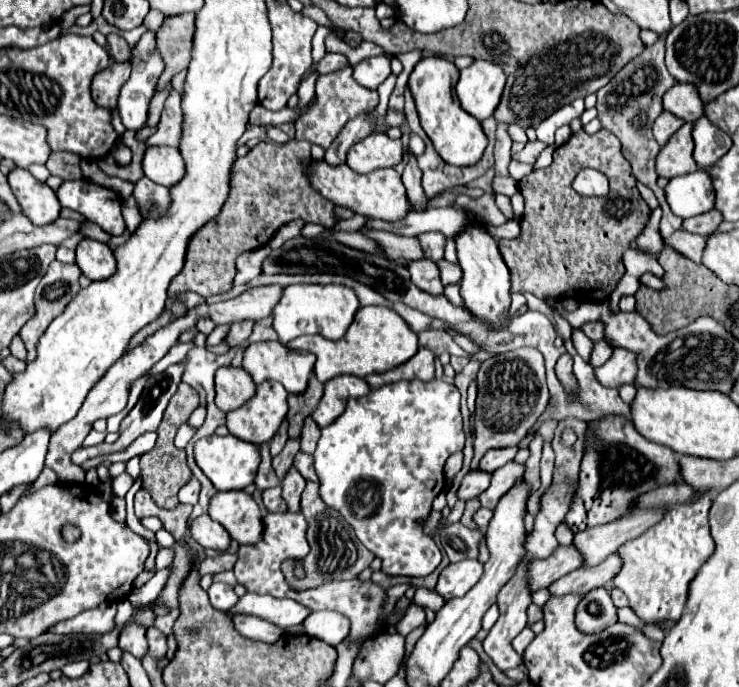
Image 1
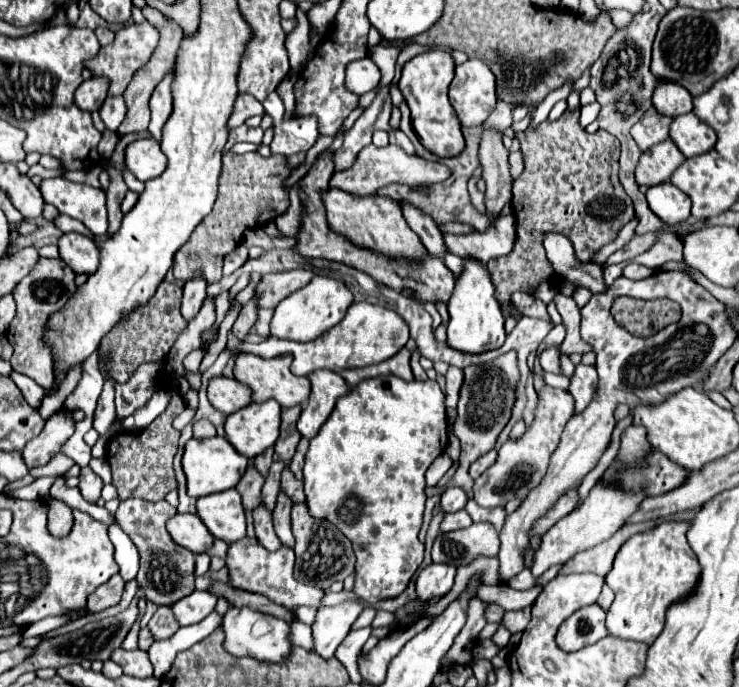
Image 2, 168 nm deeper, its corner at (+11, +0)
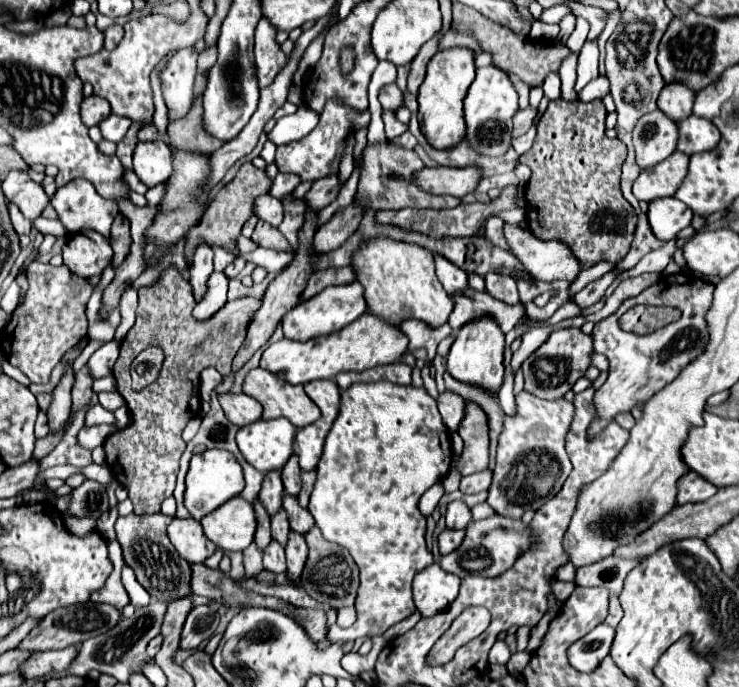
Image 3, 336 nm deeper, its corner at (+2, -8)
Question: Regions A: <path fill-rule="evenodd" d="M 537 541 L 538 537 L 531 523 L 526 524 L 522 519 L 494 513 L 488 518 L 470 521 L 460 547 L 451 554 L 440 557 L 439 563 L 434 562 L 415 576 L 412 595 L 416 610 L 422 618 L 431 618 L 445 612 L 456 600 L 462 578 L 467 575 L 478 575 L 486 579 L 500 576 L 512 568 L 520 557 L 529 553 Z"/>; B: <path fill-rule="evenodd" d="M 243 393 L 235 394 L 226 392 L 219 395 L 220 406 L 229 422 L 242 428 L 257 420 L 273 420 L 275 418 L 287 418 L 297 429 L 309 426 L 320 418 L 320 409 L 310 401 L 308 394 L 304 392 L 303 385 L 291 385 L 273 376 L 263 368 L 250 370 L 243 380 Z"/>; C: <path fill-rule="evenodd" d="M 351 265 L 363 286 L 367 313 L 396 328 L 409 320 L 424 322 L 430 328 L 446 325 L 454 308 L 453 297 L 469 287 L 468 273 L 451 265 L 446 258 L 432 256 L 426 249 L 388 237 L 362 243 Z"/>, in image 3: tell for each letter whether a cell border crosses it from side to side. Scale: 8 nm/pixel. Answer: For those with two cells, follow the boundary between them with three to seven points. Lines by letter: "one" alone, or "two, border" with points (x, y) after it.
A: two, border (439, 562), (444, 569), (460, 579)
B: two, border (243, 393), (253, 397), (261, 406), (261, 418)
C: two, border (436, 256), (434, 259), (435, 274), (442, 288), (452, 297)

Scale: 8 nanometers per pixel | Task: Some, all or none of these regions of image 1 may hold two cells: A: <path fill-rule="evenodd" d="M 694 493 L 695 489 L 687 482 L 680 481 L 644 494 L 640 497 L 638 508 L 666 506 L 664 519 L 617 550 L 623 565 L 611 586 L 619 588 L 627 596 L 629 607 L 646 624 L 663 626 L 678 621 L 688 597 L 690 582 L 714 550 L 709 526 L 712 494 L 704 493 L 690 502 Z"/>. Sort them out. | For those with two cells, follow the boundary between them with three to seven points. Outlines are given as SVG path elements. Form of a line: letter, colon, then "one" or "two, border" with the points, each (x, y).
A: one

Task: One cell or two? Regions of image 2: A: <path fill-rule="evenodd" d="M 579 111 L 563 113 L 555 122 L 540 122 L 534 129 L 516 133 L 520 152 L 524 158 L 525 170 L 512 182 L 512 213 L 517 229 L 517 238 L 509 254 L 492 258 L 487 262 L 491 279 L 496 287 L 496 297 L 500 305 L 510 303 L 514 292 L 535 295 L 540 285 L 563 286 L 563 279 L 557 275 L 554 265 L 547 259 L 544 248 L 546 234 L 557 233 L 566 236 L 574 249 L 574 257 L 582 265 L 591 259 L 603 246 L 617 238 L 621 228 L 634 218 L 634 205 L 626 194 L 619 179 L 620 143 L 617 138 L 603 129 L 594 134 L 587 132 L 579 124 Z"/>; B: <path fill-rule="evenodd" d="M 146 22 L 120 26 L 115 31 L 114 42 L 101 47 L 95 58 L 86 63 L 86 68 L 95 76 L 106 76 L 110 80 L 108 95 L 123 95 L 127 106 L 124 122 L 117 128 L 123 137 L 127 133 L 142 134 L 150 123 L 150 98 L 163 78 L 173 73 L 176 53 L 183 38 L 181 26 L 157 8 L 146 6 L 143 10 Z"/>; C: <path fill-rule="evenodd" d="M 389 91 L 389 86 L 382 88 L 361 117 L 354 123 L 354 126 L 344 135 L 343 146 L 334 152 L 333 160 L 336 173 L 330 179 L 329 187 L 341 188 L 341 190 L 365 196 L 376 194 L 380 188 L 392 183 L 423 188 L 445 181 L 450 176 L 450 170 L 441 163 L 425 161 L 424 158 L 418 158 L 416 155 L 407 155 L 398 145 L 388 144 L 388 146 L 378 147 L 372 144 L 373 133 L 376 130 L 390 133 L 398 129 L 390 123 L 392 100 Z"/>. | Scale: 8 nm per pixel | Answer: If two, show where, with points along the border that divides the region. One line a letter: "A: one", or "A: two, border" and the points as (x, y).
A: one
B: two, border (146, 21), (156, 29), (158, 34), (157, 43), (145, 63), (133, 73), (123, 94)
C: two, border (371, 144), (367, 144), (356, 155), (351, 165), (336, 171)

